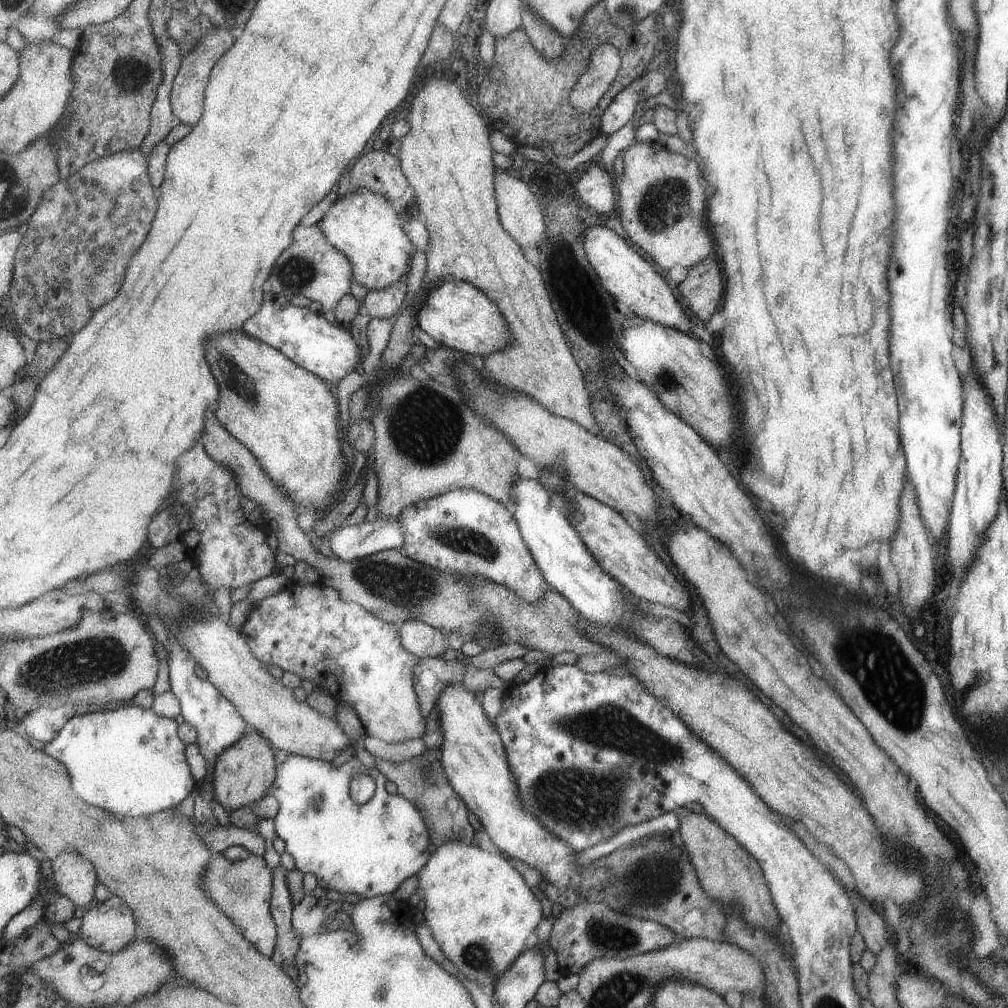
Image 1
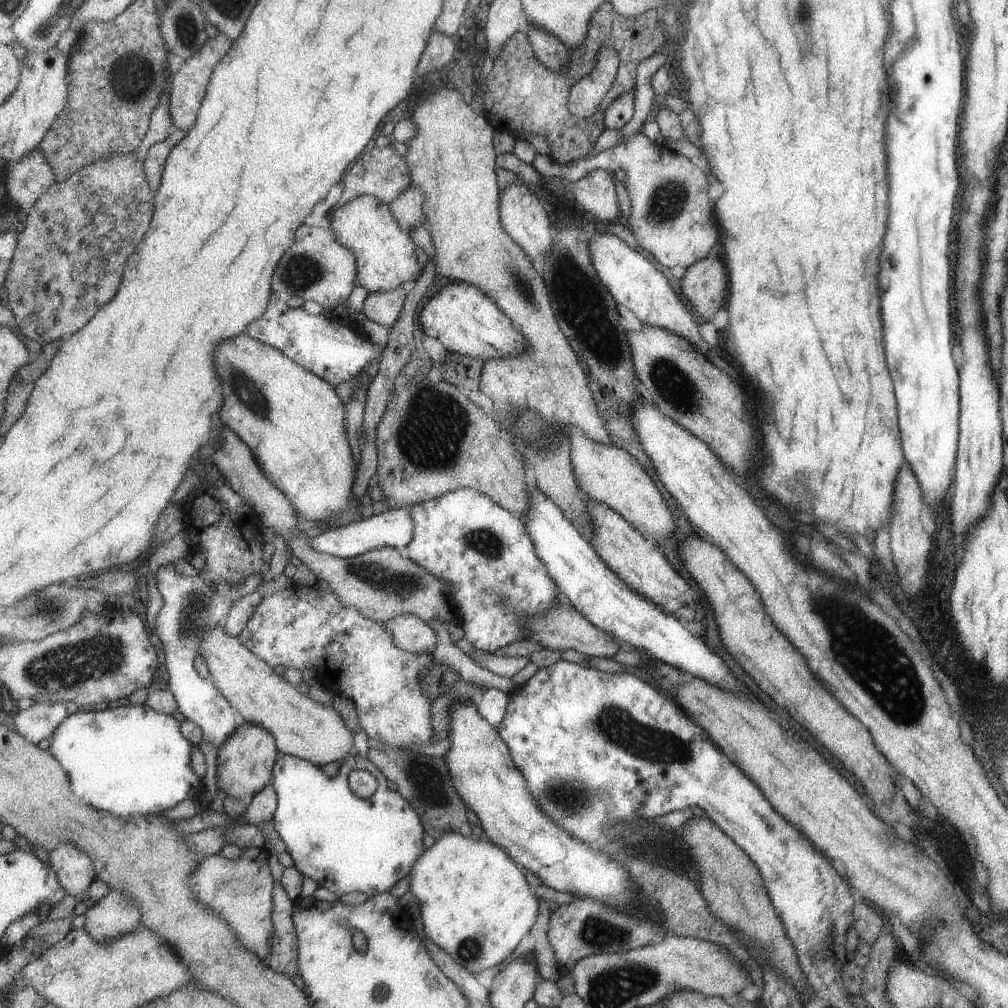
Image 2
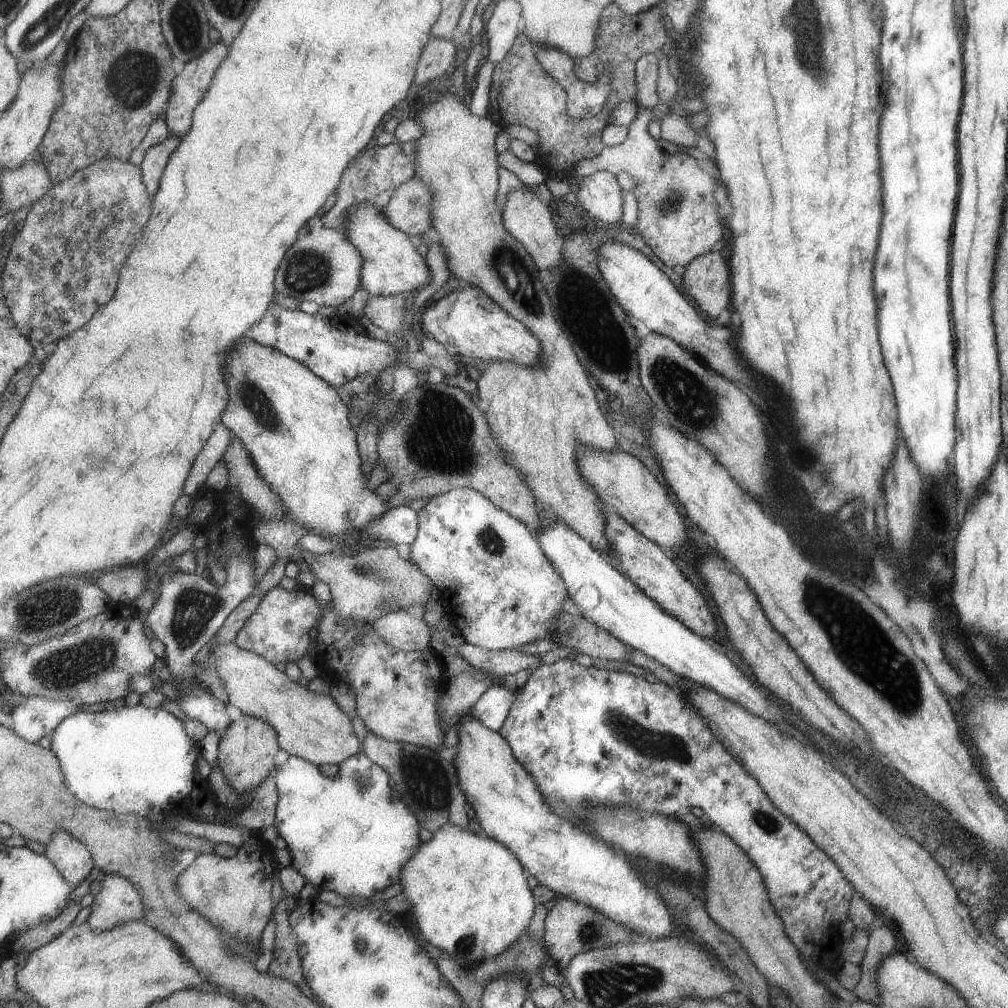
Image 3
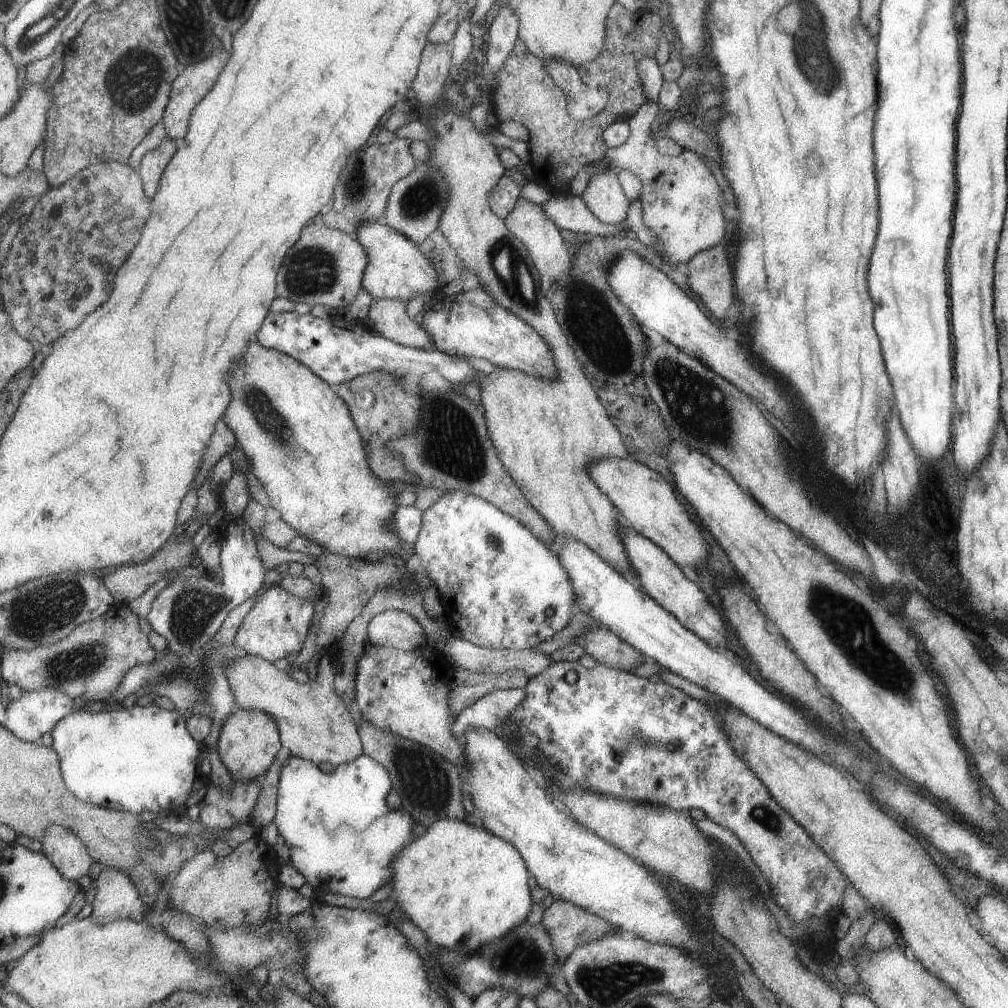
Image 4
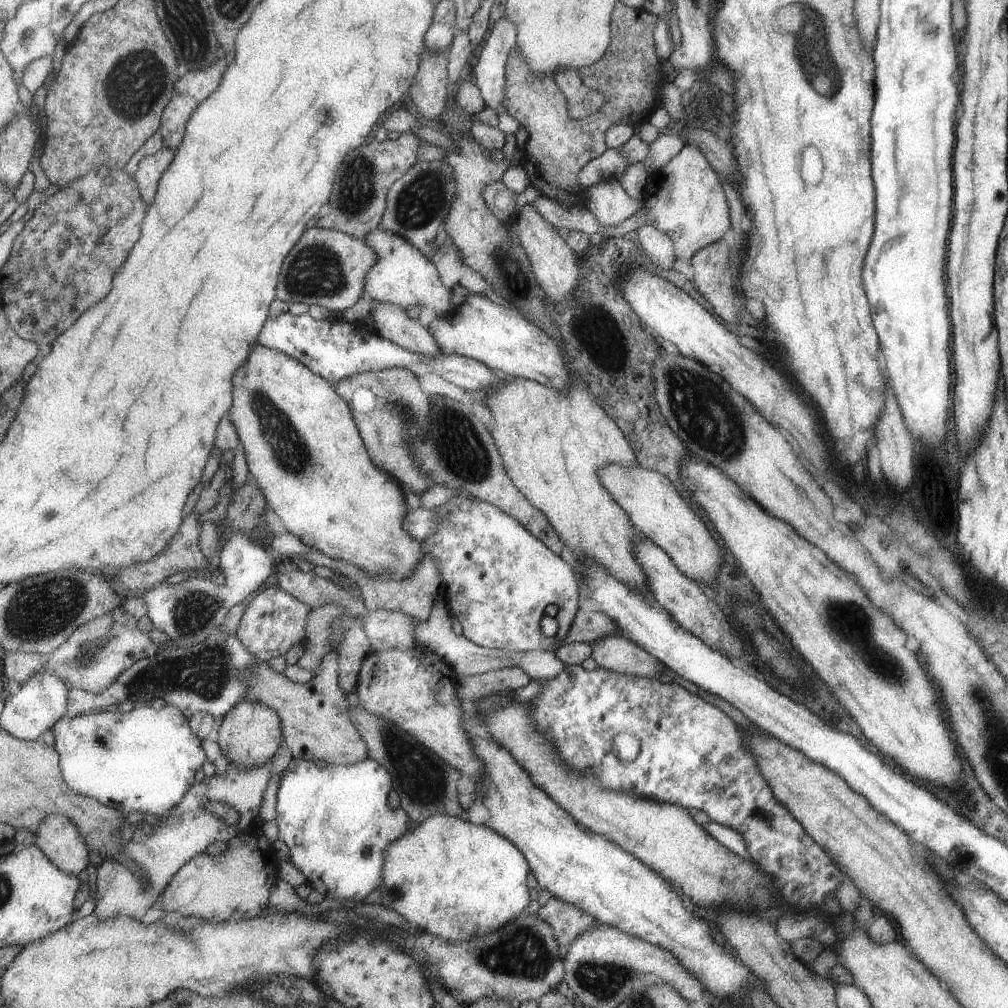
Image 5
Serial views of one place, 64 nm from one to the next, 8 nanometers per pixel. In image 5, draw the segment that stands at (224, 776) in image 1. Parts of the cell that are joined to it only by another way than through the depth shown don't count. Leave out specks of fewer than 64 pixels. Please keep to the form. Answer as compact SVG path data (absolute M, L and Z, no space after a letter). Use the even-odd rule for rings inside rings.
M243 698L219 722L217 734L219 734L217 742L223 746L225 754L231 758L233 764L241 766L243 770L245 768L253 770L253 768L265 766L267 762L271 762L277 756L279 748L283 748L283 742L285 742L285 726L283 726L283 718L279 716L279 710L275 710L267 704L249 700L249 698Z

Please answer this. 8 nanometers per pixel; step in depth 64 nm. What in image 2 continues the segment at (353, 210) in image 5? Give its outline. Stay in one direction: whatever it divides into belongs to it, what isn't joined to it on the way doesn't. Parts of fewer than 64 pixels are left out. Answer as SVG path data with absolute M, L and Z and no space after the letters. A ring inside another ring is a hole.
M387 146L387 148L373 148L369 152L365 152L361 158L355 160L355 166L345 174L343 178L343 194L339 198L339 202L333 206L333 210L329 210L327 214L327 222L333 224L335 222L335 214L349 206L353 200L359 200L363 196L373 196L377 200L381 200L381 204L393 204L393 200L397 200L413 182L413 170L411 164L407 162L405 156L399 156L395 146Z

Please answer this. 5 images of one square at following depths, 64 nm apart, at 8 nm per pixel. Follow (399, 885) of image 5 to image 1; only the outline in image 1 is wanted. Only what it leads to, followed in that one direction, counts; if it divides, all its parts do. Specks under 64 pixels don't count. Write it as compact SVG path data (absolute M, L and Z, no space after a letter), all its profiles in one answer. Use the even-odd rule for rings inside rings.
M449 838L431 852L429 862L417 874L417 890L425 902L425 924L433 930L435 940L449 956L447 960L455 962L457 968L475 982L485 982L485 986L493 982L491 988L495 988L497 980L519 960L525 938L543 918L543 904L527 886L523 874L513 866L513 860L501 850L489 852L475 842L463 842L463 838Z

